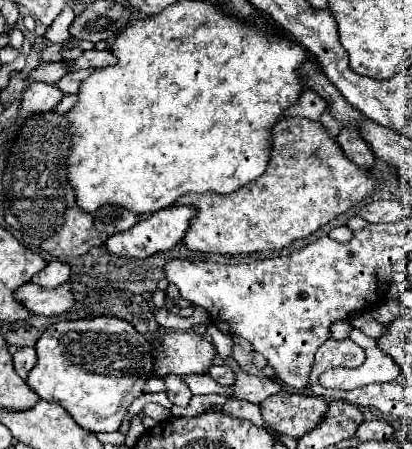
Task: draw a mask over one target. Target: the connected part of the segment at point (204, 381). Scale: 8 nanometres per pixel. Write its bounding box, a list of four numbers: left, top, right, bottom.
[184,373,232,398]

